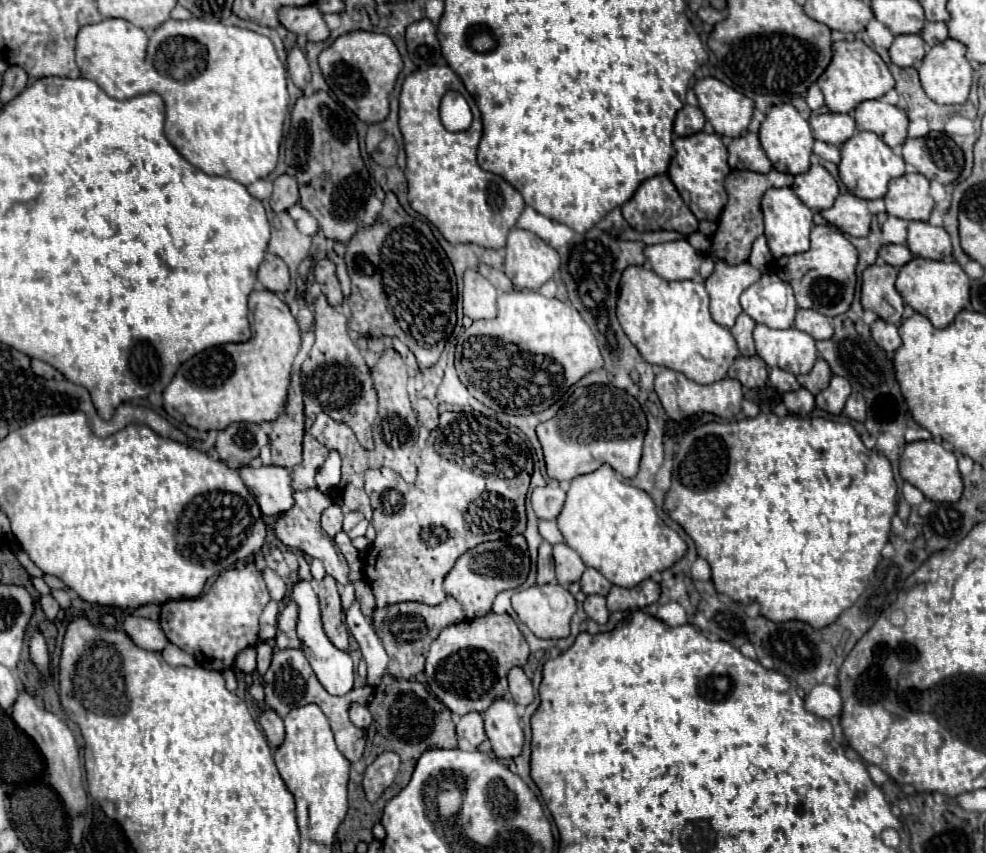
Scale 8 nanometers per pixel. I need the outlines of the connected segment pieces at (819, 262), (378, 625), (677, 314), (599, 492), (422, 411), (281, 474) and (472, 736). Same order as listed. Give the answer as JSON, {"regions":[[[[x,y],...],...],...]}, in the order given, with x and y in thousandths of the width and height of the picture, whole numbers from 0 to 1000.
{"regions":[[[[833,263],[825,265],[823,291],[818,295],[790,302],[786,305],[784,312],[786,321],[802,333],[810,361],[823,361],[835,370],[847,373],[851,368],[857,368],[865,356],[867,335],[869,335],[869,321],[867,321],[869,307],[871,307],[871,295],[861,284],[861,279],[851,267],[843,263]]],[[[453,699],[453,703],[443,710],[433,710],[427,706],[407,706],[390,713],[380,713],[378,734],[395,767],[395,788],[401,795],[421,795],[425,788],[429,788],[431,769],[435,764],[437,753],[445,746],[445,741],[451,734],[470,729],[472,725],[474,722],[468,708],[459,699]]],[[[638,312],[630,326],[626,373],[658,427],[691,436],[707,450],[733,445],[749,415],[743,392],[721,373],[719,345],[709,328],[678,331],[666,324],[658,312]]],[[[616,544],[579,565],[565,614],[573,635],[587,645],[593,664],[608,668],[620,685],[630,689],[646,687],[664,671],[681,666],[697,649],[695,633],[666,605],[660,581],[650,572],[630,565]]],[[[423,469],[421,474],[423,478],[423,488],[425,488],[425,495],[433,502],[433,504],[441,504],[443,497],[445,497],[445,483],[443,483],[443,474],[437,471],[437,469]]],[[[246,546],[244,560],[261,584],[261,591],[269,605],[285,605],[295,593],[299,593],[299,574],[295,570],[295,553],[291,549]]],[[[476,835],[466,842],[463,846],[463,860],[472,863],[482,877],[494,868],[492,863],[492,851],[490,851],[490,837],[488,835]]]]}

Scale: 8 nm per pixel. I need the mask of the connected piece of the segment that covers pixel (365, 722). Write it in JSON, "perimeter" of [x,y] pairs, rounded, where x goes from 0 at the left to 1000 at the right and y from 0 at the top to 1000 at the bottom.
{"perimeter":[[[358,825],[354,839],[356,839],[356,846],[358,846],[362,853],[366,853],[366,856],[372,856],[372,853],[376,851],[376,846],[378,846],[378,839],[376,839],[376,835],[372,832],[372,828]]]}

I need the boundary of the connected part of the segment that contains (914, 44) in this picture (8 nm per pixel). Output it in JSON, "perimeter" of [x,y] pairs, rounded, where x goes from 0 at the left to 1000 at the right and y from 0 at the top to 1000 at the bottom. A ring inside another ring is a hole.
{"perimeter":[[[918,40],[918,42],[908,42],[904,56],[902,56],[904,73],[918,80],[926,77],[938,66],[938,49],[930,40]]]}

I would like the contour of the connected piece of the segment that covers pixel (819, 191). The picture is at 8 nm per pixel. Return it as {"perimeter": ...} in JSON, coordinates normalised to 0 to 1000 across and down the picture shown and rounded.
{"perimeter":[[[831,192],[823,195],[818,204],[806,206],[804,223],[823,246],[839,246],[847,239],[851,230],[851,218],[847,209]]]}

